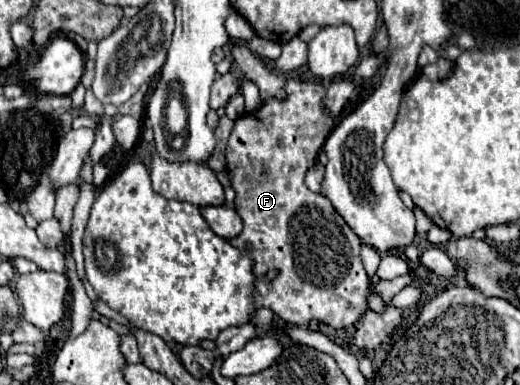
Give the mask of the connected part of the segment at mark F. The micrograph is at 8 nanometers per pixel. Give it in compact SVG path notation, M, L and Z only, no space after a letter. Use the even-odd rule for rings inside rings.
M287 79L285 91L287 99L265 101L257 111L241 115L231 131L225 151L227 171L237 193L235 207L245 227L241 235L229 243L255 261L257 307L269 307L277 317L291 325L307 325L315 319L333 329L345 329L355 325L367 311L365 293L369 277L359 255L361 239L333 209L327 197L309 191L305 185L305 173L317 163L317 153L331 133L335 119L321 107L321 99L325 97L323 85ZM267 271L277 271L275 279L267 279Z

